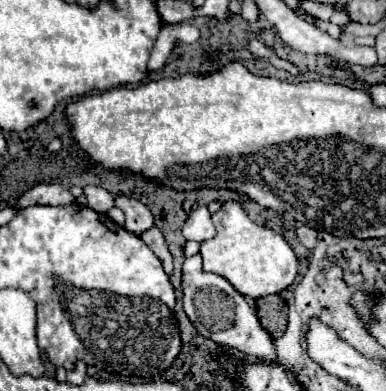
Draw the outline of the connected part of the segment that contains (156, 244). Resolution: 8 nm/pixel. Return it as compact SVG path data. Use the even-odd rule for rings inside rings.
M154 226L154 228L150 228L148 232L140 234L140 238L142 238L142 240L150 246L150 250L160 258L164 272L170 276L173 271L173 259L172 256L170 256L170 252L168 252L168 246L166 246L166 242L164 242L162 232Z

